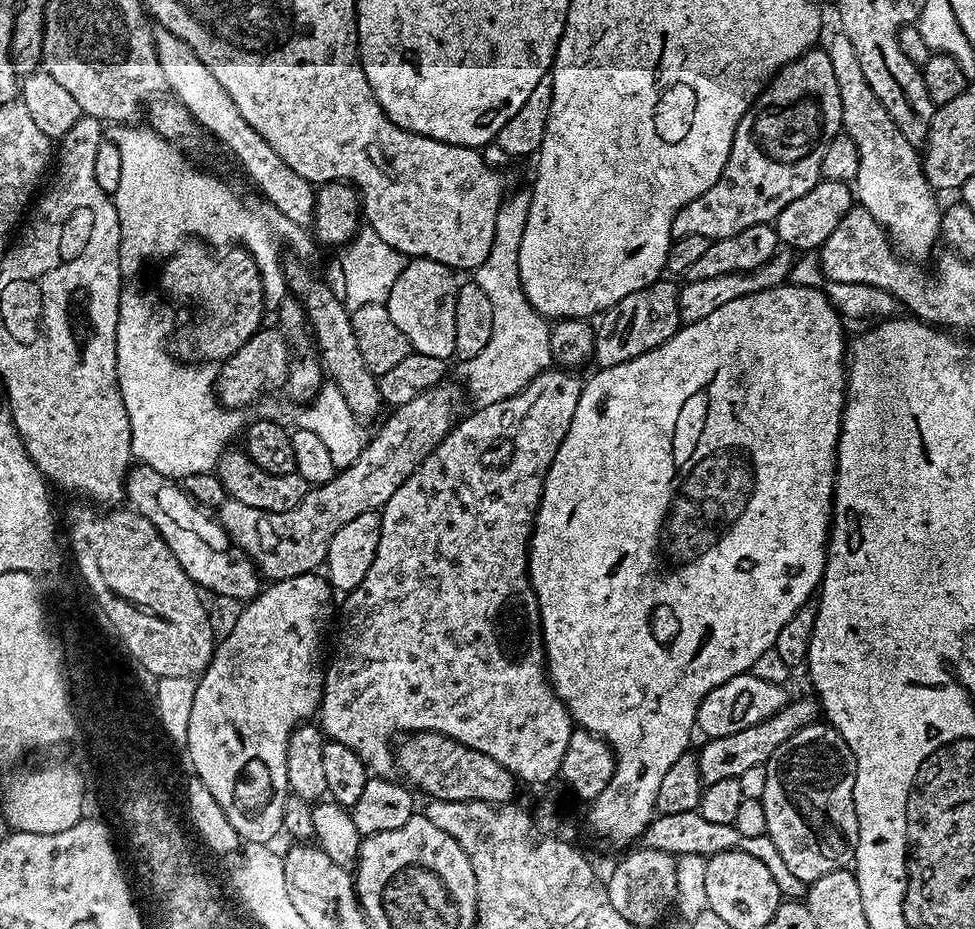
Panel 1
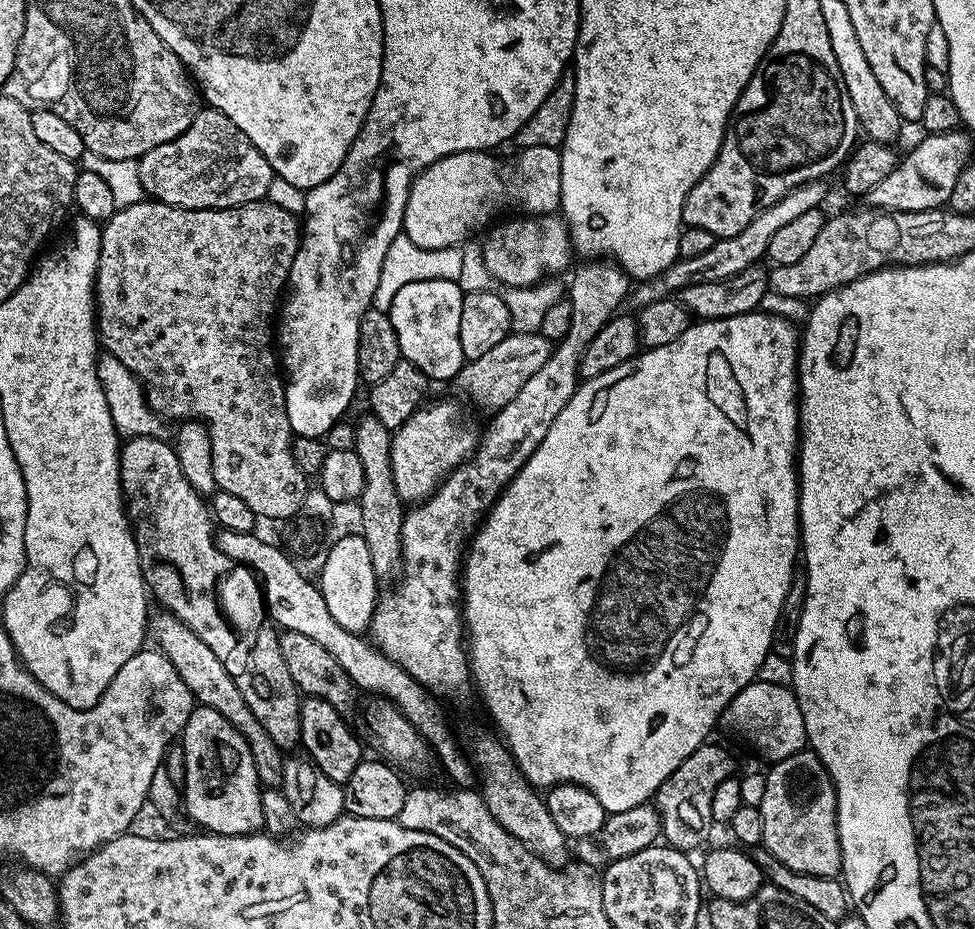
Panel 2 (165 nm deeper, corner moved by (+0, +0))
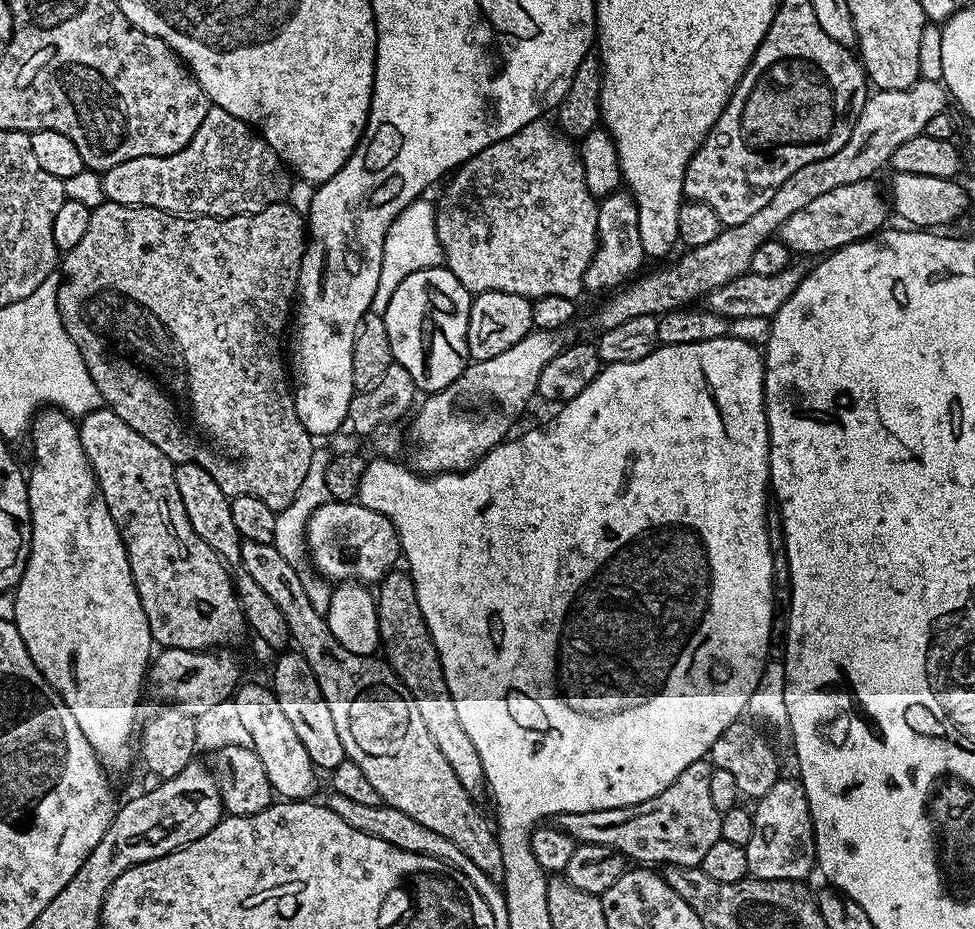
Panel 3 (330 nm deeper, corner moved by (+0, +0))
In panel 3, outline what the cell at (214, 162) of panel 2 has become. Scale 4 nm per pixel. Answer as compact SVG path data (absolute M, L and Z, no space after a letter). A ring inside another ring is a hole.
M215 106L209 107L206 118L202 118L202 126L198 126L194 138L182 150L169 156L130 158L130 162L118 162L118 166L103 169L100 181L105 201L114 204L157 208L163 212L189 216L222 217L247 216L271 204L287 201L288 192L294 183L284 161L264 141L263 135L234 118L234 114L226 114L226 110Z

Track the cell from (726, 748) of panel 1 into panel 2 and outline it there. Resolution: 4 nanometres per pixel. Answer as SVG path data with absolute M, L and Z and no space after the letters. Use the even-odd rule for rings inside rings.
M705 742L700 744L680 763L678 770L662 782L656 791L654 807L660 813L660 831L663 839L673 848L691 853L708 836L708 831L714 828L710 814L710 806L714 803L714 790L718 782L733 775L737 770L736 760L720 744Z

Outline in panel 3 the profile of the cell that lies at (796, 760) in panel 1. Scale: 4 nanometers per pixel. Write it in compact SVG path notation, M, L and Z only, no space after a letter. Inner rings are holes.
M780 778L770 792L755 801L752 821L754 834L745 846L748 876L757 880L807 881L816 863L816 835L812 825L806 790L799 779Z

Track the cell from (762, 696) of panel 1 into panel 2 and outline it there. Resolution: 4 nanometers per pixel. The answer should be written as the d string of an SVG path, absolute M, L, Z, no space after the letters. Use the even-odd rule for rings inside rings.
M753 680L726 706L722 717L722 724L723 727L728 727L734 735L741 736L758 755L765 756L768 762L790 758L790 754L798 754L805 751L806 748L808 735L806 734L806 726L802 722L802 710L798 706L796 693L786 684Z

